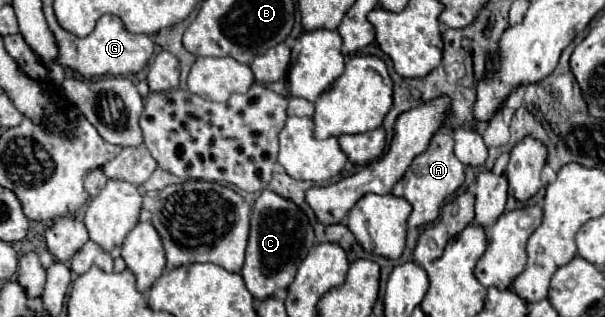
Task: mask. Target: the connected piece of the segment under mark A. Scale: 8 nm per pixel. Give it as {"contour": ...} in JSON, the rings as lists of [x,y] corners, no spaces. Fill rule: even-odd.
{"contour":[[[437,131],[423,155],[417,155],[413,163],[409,165],[403,179],[393,187],[395,197],[403,197],[411,203],[413,211],[409,215],[409,227],[419,227],[425,223],[431,223],[439,217],[439,209],[451,193],[455,193],[465,179],[465,167],[453,153],[453,139],[445,135],[443,131]]]}

